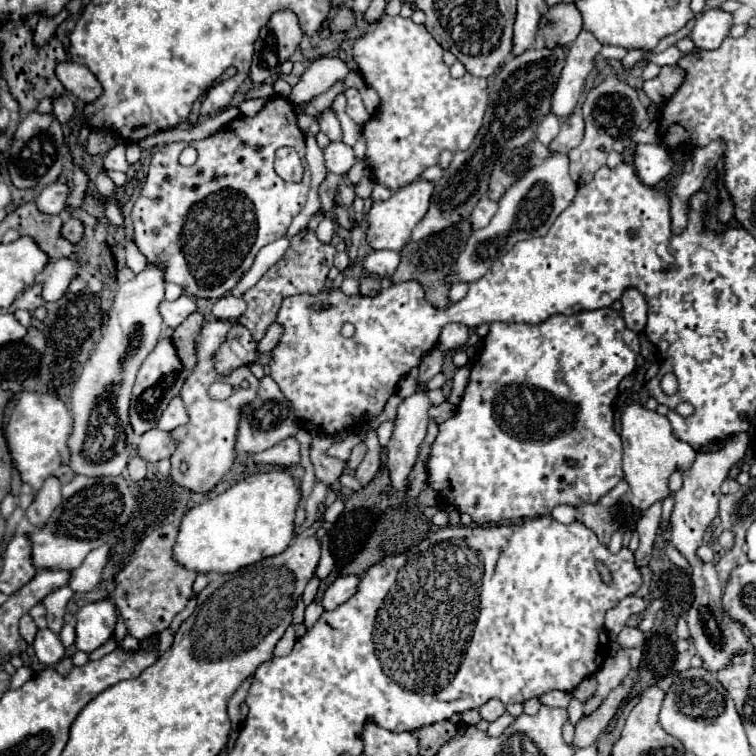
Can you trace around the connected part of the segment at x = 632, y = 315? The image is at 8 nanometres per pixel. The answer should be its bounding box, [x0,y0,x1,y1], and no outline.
[621,288,647,332]

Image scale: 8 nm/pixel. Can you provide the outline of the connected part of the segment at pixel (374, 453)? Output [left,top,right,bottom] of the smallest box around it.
[355,430,383,486]

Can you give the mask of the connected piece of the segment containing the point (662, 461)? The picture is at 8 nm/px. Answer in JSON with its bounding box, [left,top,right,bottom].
[621,402,697,510]

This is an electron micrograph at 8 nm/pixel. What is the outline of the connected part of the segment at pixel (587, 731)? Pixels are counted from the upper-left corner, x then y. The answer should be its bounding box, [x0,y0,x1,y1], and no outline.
[573,678,633,748]

